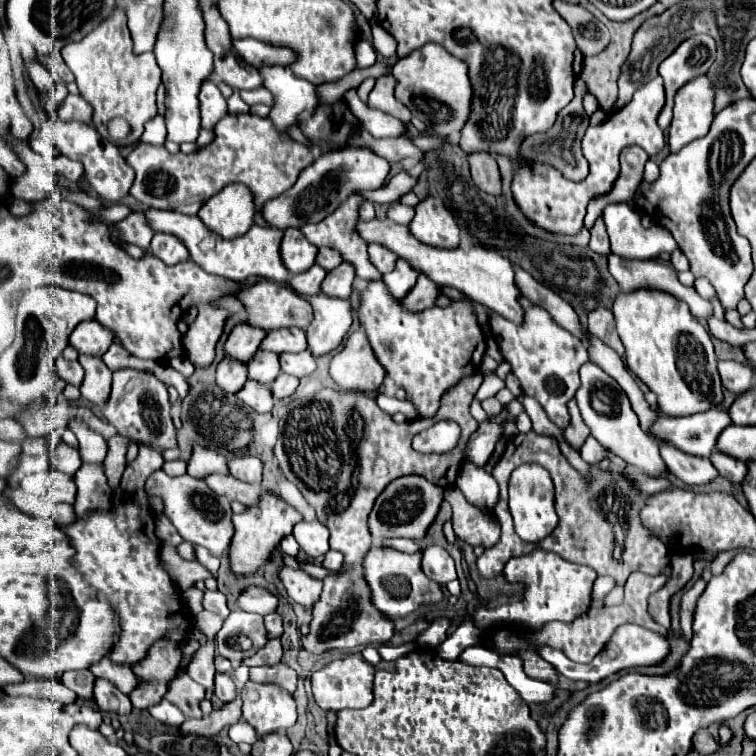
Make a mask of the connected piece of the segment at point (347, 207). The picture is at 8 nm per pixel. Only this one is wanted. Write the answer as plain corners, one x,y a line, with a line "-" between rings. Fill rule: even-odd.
352,195
352,197
348,197
332,215
328,215
328,217
322,219
320,223
310,223
310,225
302,227
300,231
302,231
302,233
306,235
306,239
308,239
312,245
316,245
318,249
320,249
320,247
332,247
332,249
340,251
342,261
346,261
346,263
350,263
350,265
354,267
356,277
370,281
370,279
380,279
382,275
380,275
380,273
376,271
376,267
370,265
370,261
366,259
366,243
362,243
362,239
358,239
358,235
354,235
354,223
358,221
358,203
360,203
360,201
364,201
360,195

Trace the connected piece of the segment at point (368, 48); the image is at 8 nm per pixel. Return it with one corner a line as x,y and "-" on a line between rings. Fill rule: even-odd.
358,41
356,45
356,69
372,67
376,63
376,49
368,41

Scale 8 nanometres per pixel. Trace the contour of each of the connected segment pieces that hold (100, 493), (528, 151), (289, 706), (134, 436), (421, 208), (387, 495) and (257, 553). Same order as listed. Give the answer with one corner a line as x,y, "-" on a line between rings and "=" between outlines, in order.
84,463
80,471
74,475
78,493
74,501
76,515
86,515
90,509
106,507
112,495
112,489
106,483
104,467
102,465
88,465
=
578,95
578,99
574,99
568,107
564,107
558,113
558,121
556,127
552,127
548,133
536,133
530,135
524,143
522,143
522,153
534,161
542,161
542,163
550,163
552,167
556,167
558,171
562,171
564,177
572,179
572,181
582,181
588,175
588,161
582,155
580,149
580,141
584,137
586,127
590,125
590,117
586,115
584,107
582,107
582,97
=
252,679
240,689
242,717
258,735
284,731
296,723
294,697
276,683
256,683
=
118,369
114,371
112,393
104,405
104,417
110,425
118,429
120,435
132,439
134,443
144,443
146,447
162,453
166,449
178,447
176,431
170,417
170,403
168,391
162,381
156,379
154,373
138,371
138,369
=
428,197
418,203
416,215
408,225
412,235
430,247
454,249
460,245
460,229
452,213
444,207
440,199
=
408,475
408,477
396,479
378,495
378,499
368,515
368,531
374,539
406,537
406,539
420,541
420,539
424,539
428,527
434,523
442,499
444,499
442,487
434,487
424,477
=
266,493
262,495
262,503
258,503
258,507
248,507
246,513
234,515
232,521
234,521
236,533
230,545
230,573
236,579
246,579
252,573
256,573
262,565
268,563
272,551
278,547
282,537
292,533
294,525
302,521
302,515
280,497

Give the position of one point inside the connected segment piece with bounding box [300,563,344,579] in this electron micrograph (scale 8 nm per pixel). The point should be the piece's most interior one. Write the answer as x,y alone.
318,571

